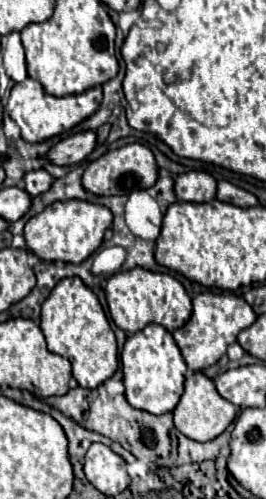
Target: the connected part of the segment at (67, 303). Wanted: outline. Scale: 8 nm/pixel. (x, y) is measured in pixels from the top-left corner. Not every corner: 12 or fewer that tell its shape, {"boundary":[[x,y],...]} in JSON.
{"boundary":[[80,277],[42,303],[48,349],[80,387],[118,369],[116,337]]}

